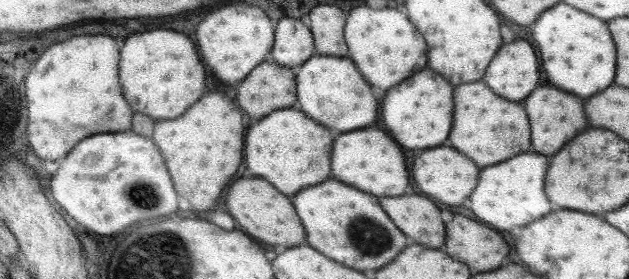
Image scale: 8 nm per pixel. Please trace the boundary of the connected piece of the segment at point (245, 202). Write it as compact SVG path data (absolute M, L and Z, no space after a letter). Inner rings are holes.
M239 179L227 189L225 197L227 197L225 199L227 213L237 221L237 225L247 235L269 245L283 245L283 247L307 245L305 231L295 215L291 201L277 189L273 189L265 179Z

